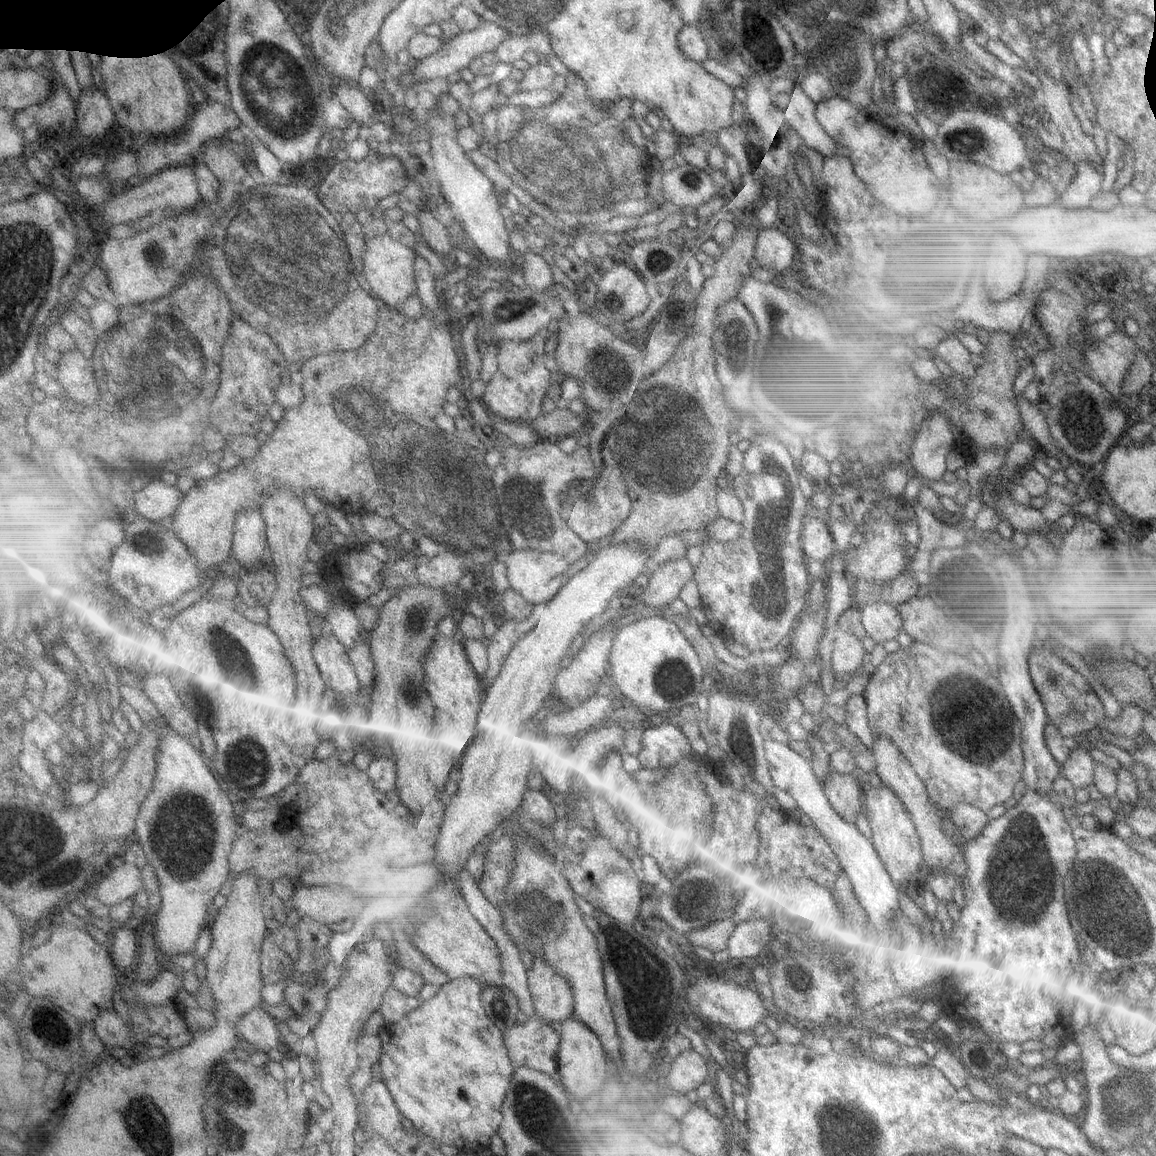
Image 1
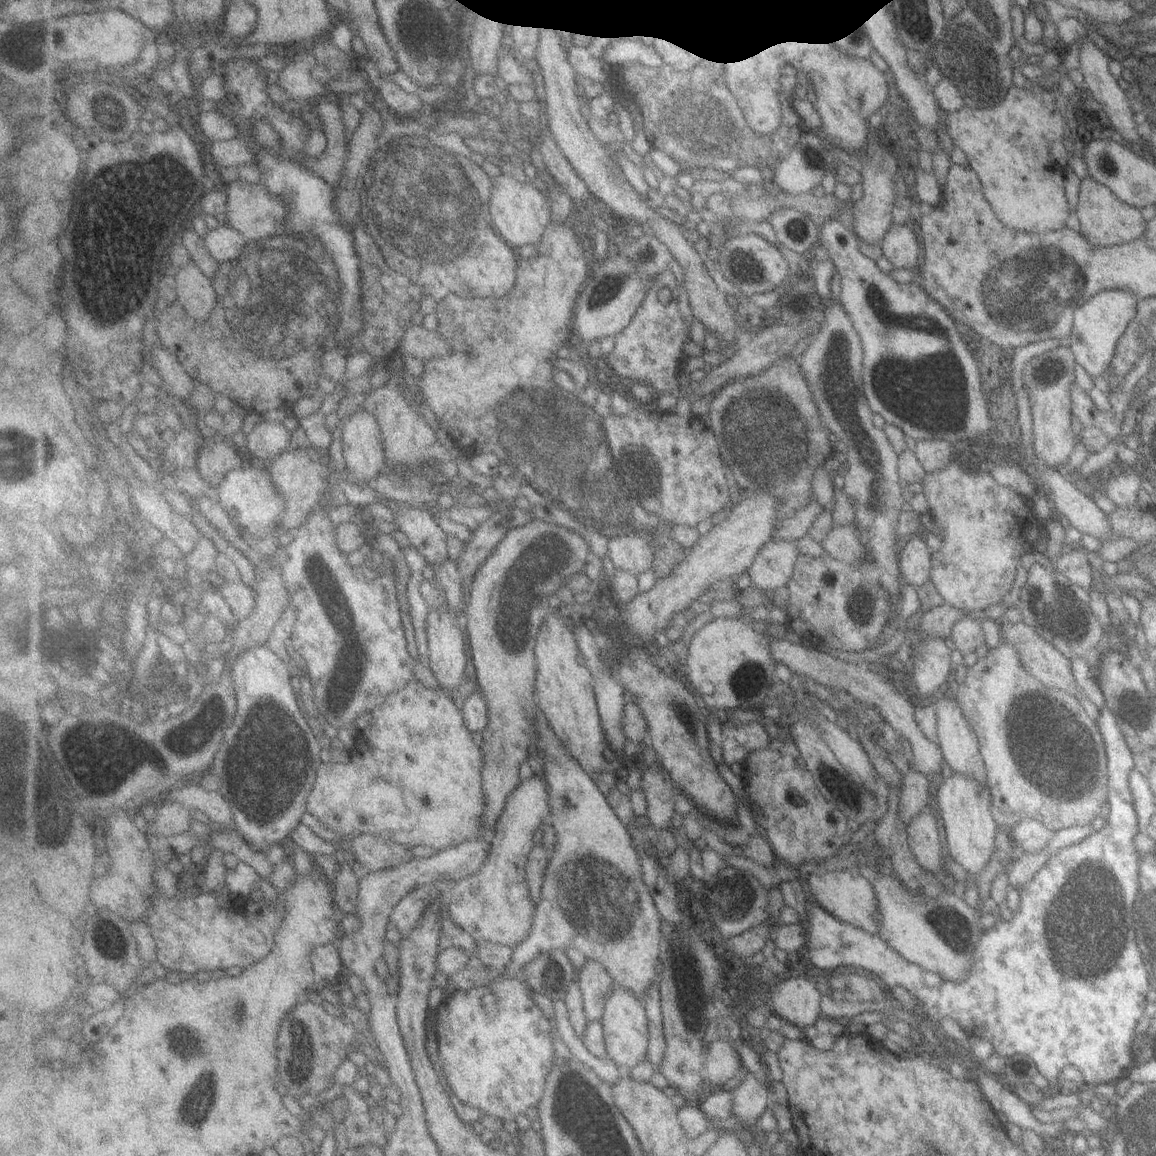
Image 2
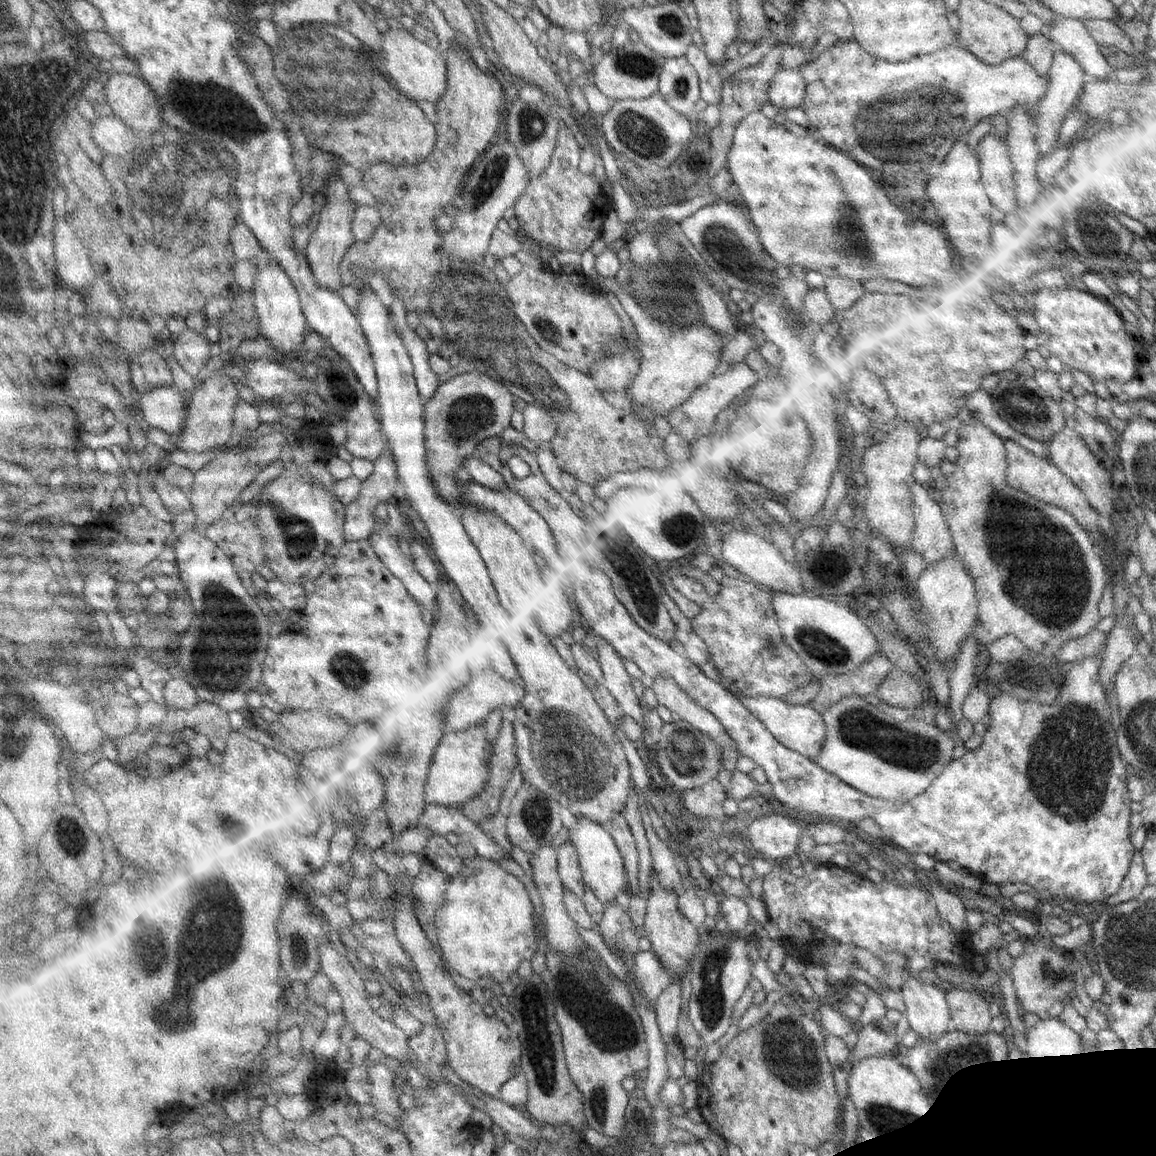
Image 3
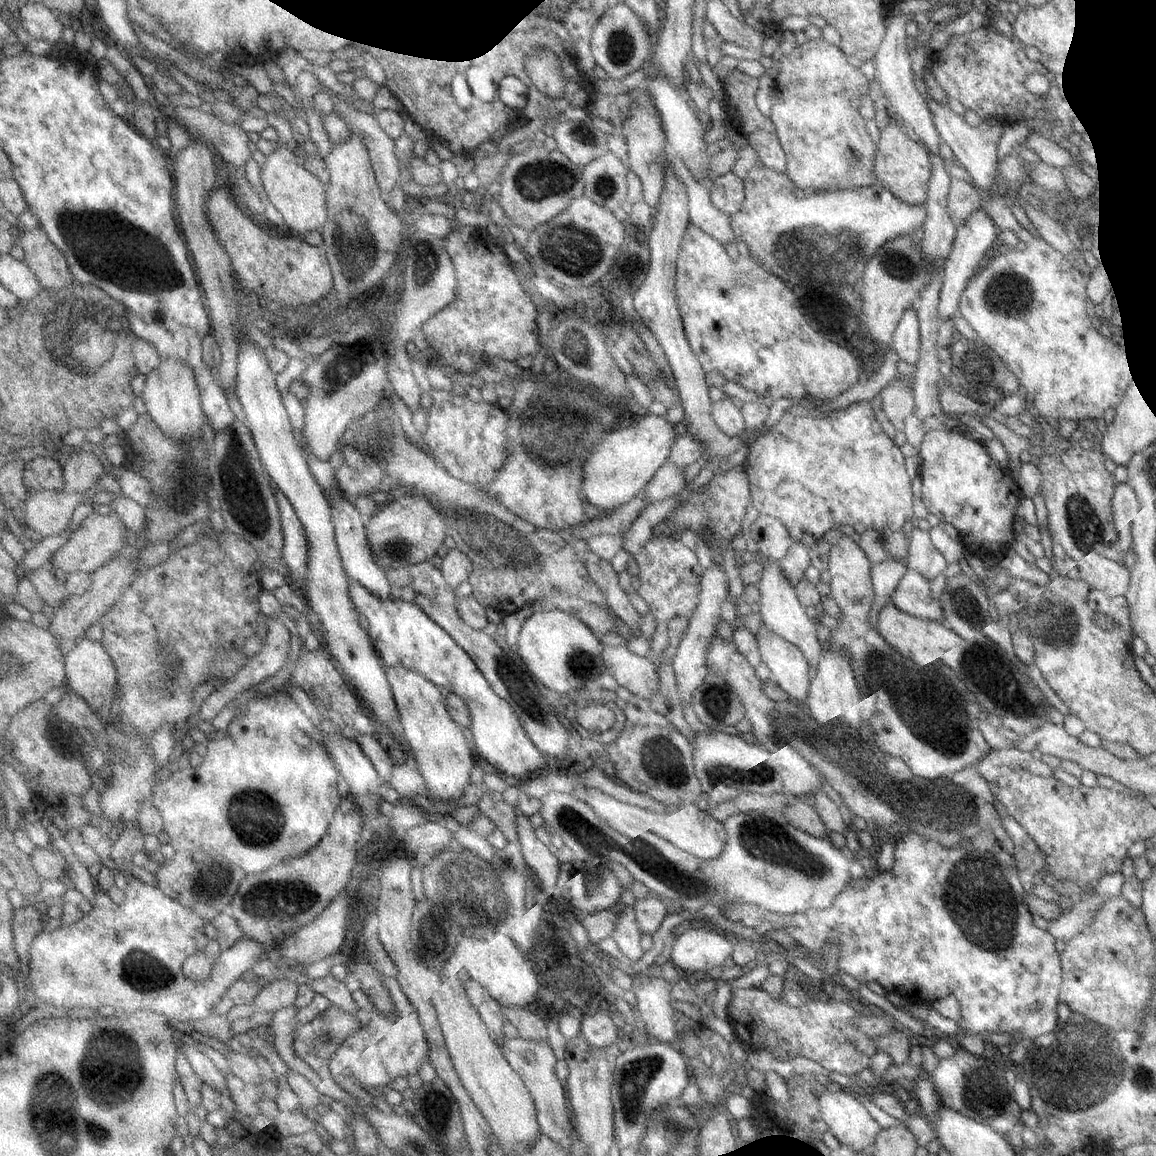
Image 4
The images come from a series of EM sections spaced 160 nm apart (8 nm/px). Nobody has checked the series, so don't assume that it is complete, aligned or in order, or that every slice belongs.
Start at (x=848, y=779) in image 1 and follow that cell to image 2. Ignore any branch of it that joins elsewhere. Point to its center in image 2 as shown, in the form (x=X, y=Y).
(x=925, y=841)

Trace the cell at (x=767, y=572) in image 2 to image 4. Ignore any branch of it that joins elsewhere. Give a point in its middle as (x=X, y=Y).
(x=670, y=481)

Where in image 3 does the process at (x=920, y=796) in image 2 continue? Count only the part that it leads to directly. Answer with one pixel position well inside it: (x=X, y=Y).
(x=866, y=680)

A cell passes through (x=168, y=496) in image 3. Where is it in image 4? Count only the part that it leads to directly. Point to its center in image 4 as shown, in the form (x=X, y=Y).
(x=55, y=596)

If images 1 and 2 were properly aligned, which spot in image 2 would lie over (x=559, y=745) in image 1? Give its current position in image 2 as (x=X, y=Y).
(x=646, y=730)

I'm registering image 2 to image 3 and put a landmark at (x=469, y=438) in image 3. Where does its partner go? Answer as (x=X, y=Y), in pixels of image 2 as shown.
(x=547, y=576)

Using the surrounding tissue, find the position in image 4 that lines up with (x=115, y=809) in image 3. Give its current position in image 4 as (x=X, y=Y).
(x=31, y=954)

